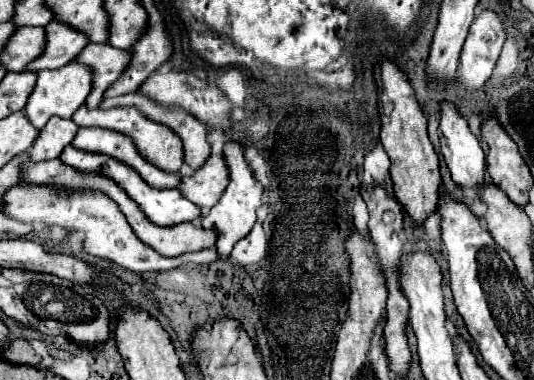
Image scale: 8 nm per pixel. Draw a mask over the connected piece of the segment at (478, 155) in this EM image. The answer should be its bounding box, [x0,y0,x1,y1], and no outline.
[439,103,487,189]

